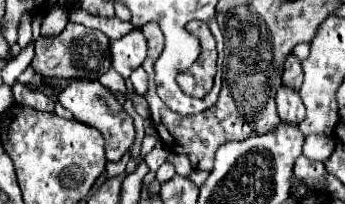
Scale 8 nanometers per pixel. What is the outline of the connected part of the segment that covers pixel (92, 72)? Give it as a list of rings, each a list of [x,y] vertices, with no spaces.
[[[68,22],[64,32],[52,40],[38,38],[36,56],[32,68],[42,74],[42,78],[60,78],[60,80],[98,80],[110,68],[110,38],[100,30],[90,30],[80,24]]]

